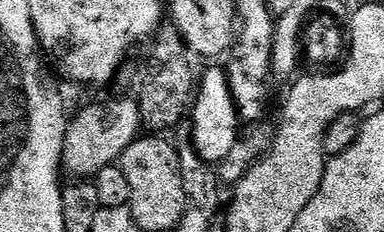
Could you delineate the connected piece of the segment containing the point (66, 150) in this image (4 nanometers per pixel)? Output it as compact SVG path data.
M134 97L115 98L112 102L99 102L96 106L87 106L75 119L73 117L70 119L67 135L63 141L62 169L66 173L68 170L72 174L70 177L75 180L94 179L95 175L101 172L101 168L114 166L122 159L125 148L140 137L143 129L144 124L141 120L139 104Z

